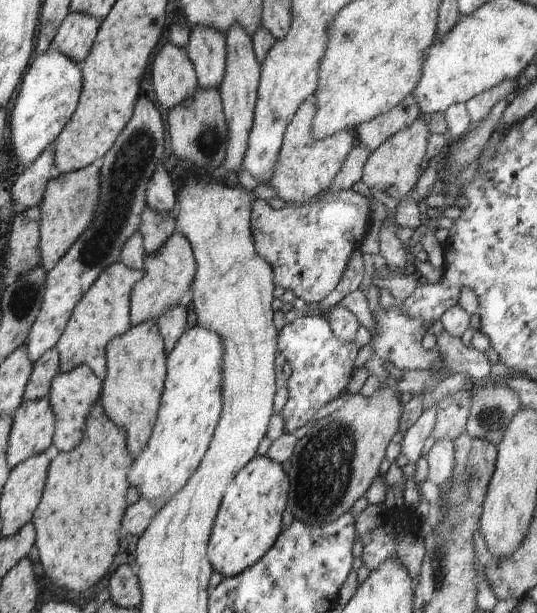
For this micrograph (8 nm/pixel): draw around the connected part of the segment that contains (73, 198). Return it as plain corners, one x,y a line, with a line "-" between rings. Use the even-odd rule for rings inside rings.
98,159
83,169
60,174
48,181
42,202
38,206
41,212
39,249
41,265
46,271
52,270
58,264
94,220
99,203
101,164
101,159

